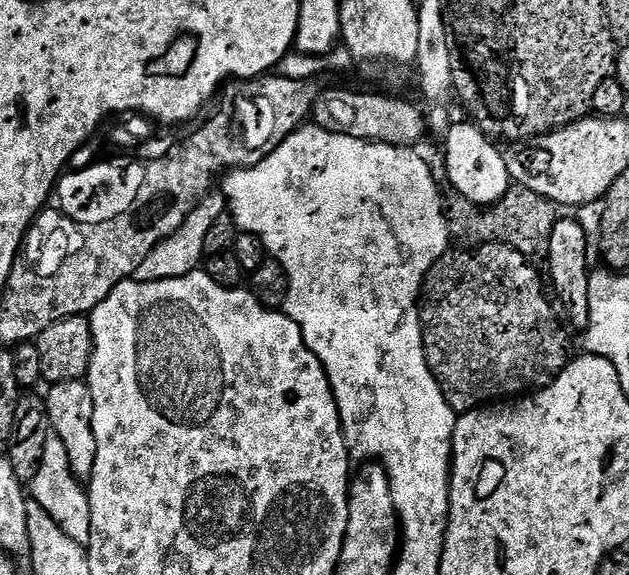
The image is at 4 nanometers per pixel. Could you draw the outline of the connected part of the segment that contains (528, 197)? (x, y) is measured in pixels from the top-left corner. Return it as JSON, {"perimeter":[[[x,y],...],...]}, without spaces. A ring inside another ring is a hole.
{"perimeter":[[[515,185],[497,202],[487,206],[469,201],[458,193],[452,196],[445,203],[447,232],[460,248],[474,249],[487,243],[504,243],[528,257],[545,257],[549,253],[549,237],[553,237],[557,207],[540,193]]]}

